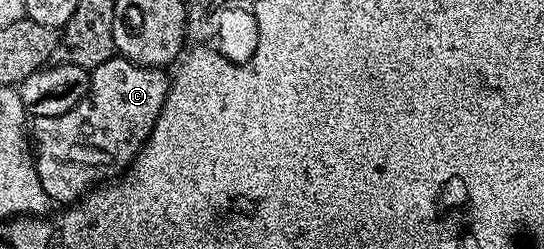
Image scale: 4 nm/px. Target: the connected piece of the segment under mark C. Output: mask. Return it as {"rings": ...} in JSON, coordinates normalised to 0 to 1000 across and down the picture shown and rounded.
{"rings":[[[219,225],[167,269],[165,293],[169,349],[129,450],[68,474],[55,506],[70,723],[97,815],[131,819],[193,723],[226,703],[279,542],[313,357],[300,277],[256,265]]]}

